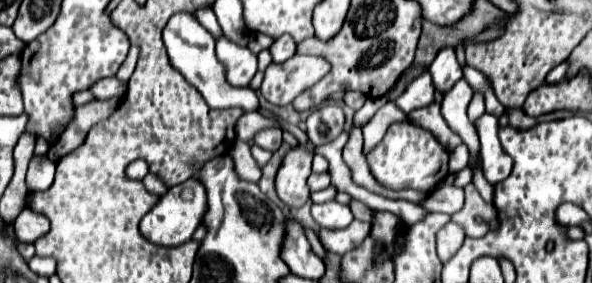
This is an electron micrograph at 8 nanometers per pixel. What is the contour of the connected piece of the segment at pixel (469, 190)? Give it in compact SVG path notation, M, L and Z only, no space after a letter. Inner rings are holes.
M473 183L464 187L465 200L463 209L451 215L451 221L461 225L467 237L483 237L489 231L489 221L497 217L495 207L485 203Z

